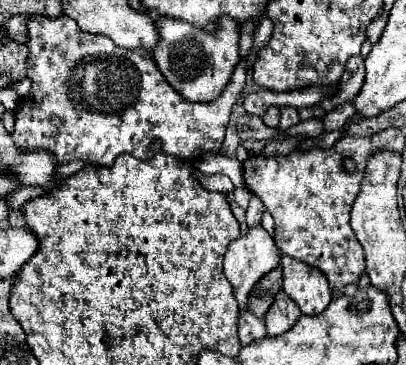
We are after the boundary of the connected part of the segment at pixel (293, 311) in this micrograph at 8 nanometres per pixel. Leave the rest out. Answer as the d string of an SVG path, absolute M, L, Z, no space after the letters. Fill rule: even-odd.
M278 291L276 297L274 297L274 303L272 307L268 309L264 321L266 321L266 329L268 329L268 335L276 337L276 335L282 335L286 333L300 317L300 309L298 305L284 293L284 291Z

